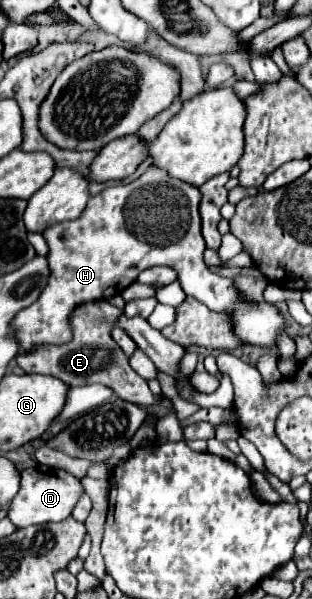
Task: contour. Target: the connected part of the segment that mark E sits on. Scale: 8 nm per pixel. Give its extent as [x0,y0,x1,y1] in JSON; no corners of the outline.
[16,299,162,405]

